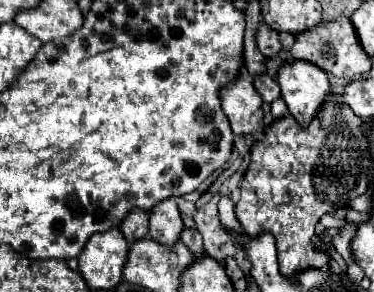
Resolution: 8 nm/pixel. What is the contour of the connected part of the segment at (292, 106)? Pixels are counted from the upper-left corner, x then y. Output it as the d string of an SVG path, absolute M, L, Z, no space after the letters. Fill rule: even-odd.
M293 61L279 69L277 81L291 115L307 127L331 91L327 73L307 61Z

